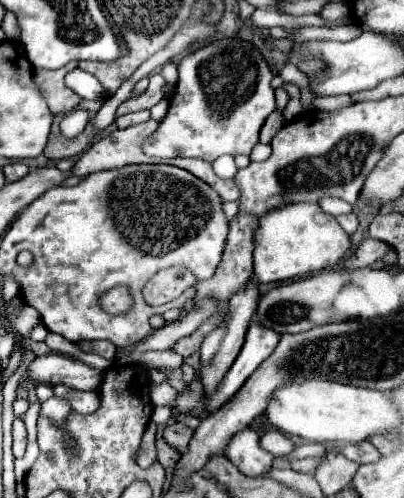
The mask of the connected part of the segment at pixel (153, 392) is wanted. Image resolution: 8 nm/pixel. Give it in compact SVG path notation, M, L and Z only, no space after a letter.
M160 384L160 386L152 386L150 388L150 398L154 406L172 406L176 396L176 390L170 384Z

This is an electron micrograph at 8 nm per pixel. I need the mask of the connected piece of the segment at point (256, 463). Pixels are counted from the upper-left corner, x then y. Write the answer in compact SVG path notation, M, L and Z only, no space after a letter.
M246 428L234 434L224 448L224 456L246 476L262 476L272 468L274 456L260 448L258 432Z

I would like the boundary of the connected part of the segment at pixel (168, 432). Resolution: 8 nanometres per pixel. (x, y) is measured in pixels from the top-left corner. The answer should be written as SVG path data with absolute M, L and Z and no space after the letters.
M176 422L172 426L166 426L166 430L164 430L164 440L172 448L176 448L180 454L186 454L188 452L188 444L190 444L192 436L194 436L194 432L188 426L180 424L180 422Z

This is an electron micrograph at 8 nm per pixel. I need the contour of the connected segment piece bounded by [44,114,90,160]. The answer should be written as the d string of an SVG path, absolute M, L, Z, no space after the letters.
M54 116L54 124L52 124L52 132L50 132L50 140L46 144L46 158L50 160L62 160L62 158L72 158L82 154L88 146L90 146L90 132L82 132L76 138L64 138L60 134L60 116Z

